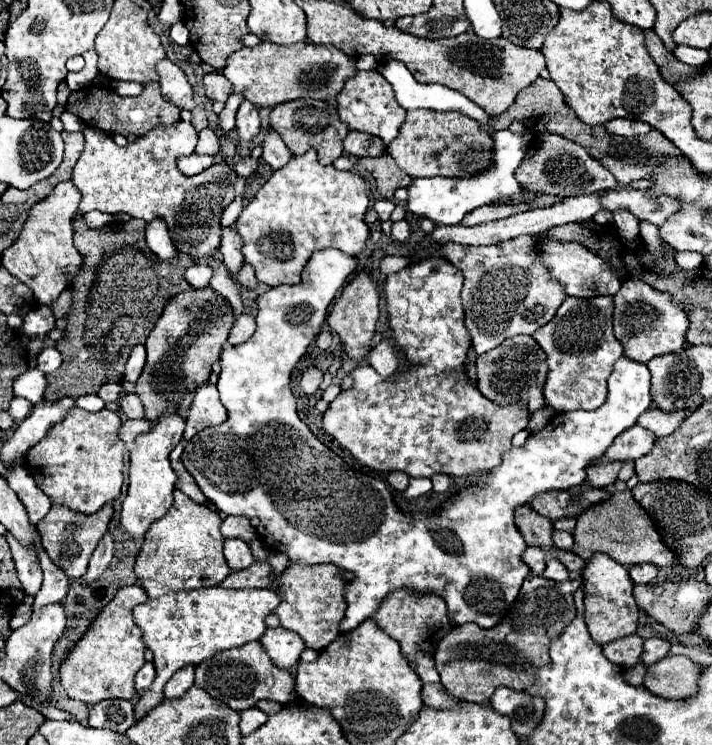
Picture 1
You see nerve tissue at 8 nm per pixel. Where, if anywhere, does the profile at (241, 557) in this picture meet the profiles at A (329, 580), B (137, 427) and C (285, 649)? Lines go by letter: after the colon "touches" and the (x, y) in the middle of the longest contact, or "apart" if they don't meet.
A: apart
B: apart
C: apart

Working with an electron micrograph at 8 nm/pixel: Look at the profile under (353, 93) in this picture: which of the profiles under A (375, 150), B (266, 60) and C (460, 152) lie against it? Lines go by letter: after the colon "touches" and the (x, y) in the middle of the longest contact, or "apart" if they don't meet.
A: touches (370, 134)
B: touches (344, 84)
C: touches (398, 129)

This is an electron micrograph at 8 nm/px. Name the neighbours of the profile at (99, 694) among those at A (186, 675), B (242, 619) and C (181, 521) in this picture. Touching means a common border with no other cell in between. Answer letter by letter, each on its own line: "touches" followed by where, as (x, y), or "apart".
A: apart
B: touches (136, 623)
C: touches (143, 589)

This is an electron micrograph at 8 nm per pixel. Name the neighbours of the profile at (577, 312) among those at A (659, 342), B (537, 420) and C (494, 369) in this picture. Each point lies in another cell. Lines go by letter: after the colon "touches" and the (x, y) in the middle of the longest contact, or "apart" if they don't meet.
A: touches (613, 327)
B: touches (550, 407)
C: touches (545, 363)

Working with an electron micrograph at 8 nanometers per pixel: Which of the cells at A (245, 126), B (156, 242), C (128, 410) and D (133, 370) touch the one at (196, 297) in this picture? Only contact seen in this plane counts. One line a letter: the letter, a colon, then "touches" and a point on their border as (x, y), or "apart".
A: apart
B: apart
C: touches (140, 402)
D: touches (144, 365)

